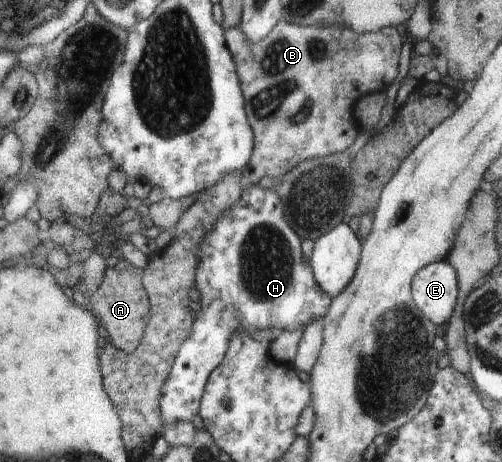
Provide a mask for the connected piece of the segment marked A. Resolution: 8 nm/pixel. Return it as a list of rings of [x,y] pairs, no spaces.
[[[119,256],[116,266],[105,269],[105,275],[98,288],[95,288],[88,299],[92,304],[92,310],[100,317],[100,322],[110,334],[110,344],[125,353],[135,351],[142,342],[150,320],[150,303],[144,292],[142,270],[134,268],[126,259]]]

